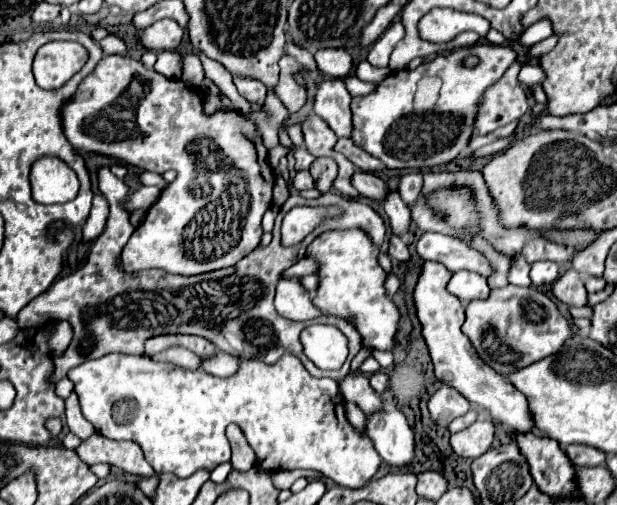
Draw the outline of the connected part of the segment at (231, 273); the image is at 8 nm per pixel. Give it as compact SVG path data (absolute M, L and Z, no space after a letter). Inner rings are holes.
M108 166L98 168L98 188L100 192L108 198L110 202L110 216L106 222L106 230L102 236L94 242L92 252L90 252L90 262L76 270L74 274L56 280L44 294L40 294L36 300L32 300L28 306L22 308L18 316L18 326L28 328L28 326L40 326L48 320L68 320L74 328L74 340L66 349L62 356L53 355L54 376L52 382L58 382L60 378L66 376L66 372L84 360L90 358L100 358L110 352L124 352L124 354L144 354L144 342L154 336L162 334L194 334L210 340L218 350L236 356L240 360L246 358L262 358L266 364L274 364L286 350L288 354L294 354L302 360L306 370L316 376L328 376L336 382L342 382L344 376L350 372L350 360L360 352L362 348L362 336L352 328L350 322L336 318L336 316L320 316L310 322L292 322L284 316L280 316L274 308L274 292L276 284L282 278L282 272L296 264L308 244L320 236L326 230L348 230L348 228L362 228L368 232L372 242L378 246L384 242L386 236L386 226L380 214L376 214L368 204L358 202L358 200L346 200L340 194L328 192L320 196L318 200L306 200L302 196L290 196L286 204L280 208L278 218L272 230L273 239L268 246L258 246L254 252L244 256L236 266L216 270L216 272L206 272L200 276L178 276L178 274L168 274L160 270L144 270L144 272L134 272L126 274L124 270L118 268L116 256L122 252L126 246L128 238L134 232L134 226L128 220L128 212L120 206L120 200L128 194L128 186L116 178ZM294 206L338 206L340 214L334 218L322 220L298 246L282 246L280 242L280 226L282 218L286 216L288 210ZM120 294L120 322L114 320L114 300ZM312 322L328 322L338 326L346 338L350 340L350 354L348 360L340 370L320 370L314 366L312 360L302 352L300 344L300 332L312 324ZM246 324L248 324L248 354L244 354L244 342L246 342Z

